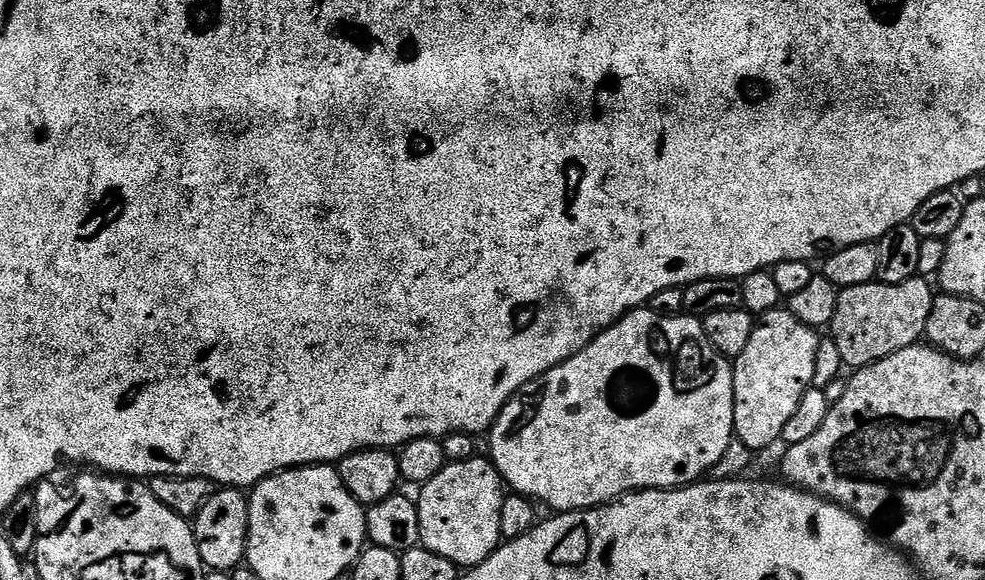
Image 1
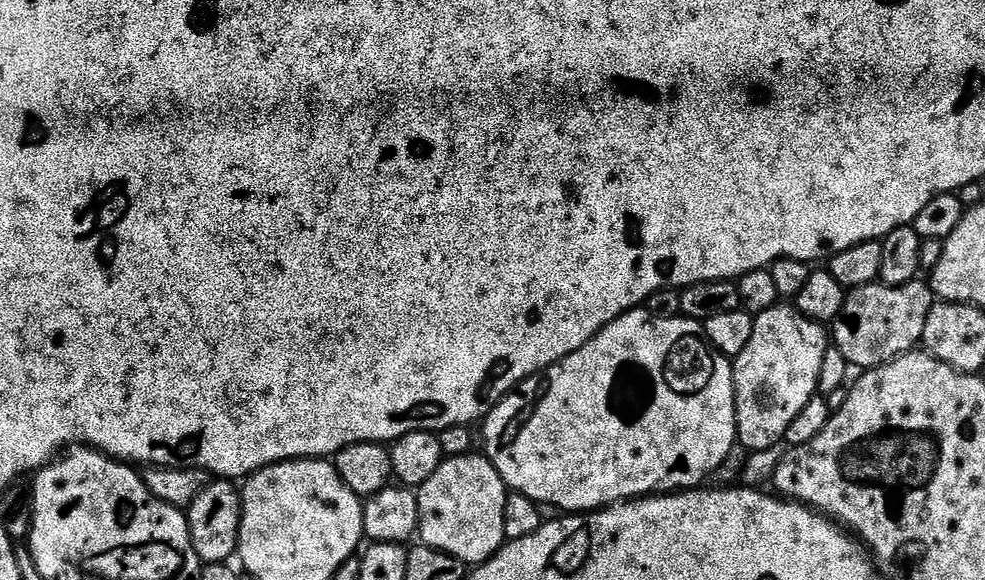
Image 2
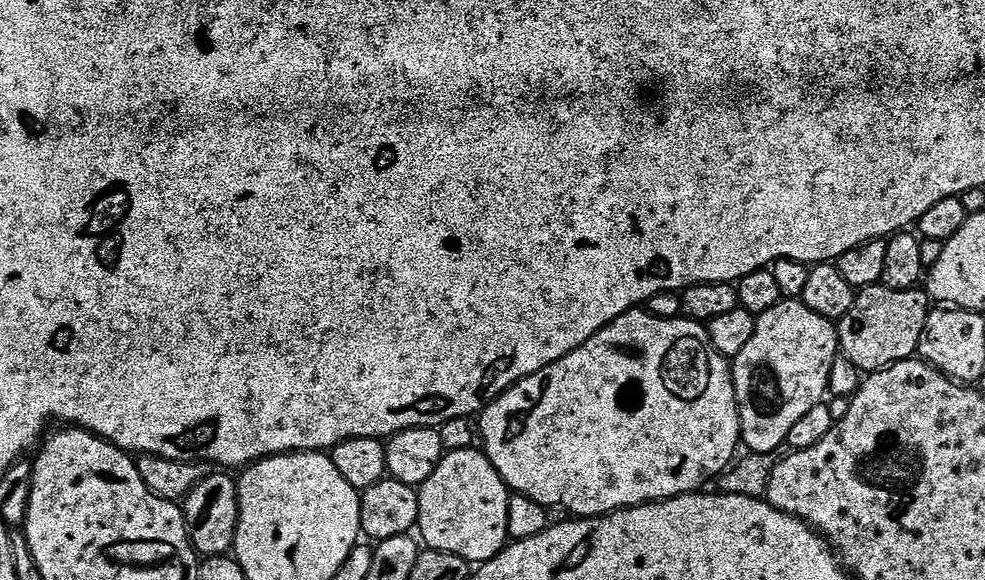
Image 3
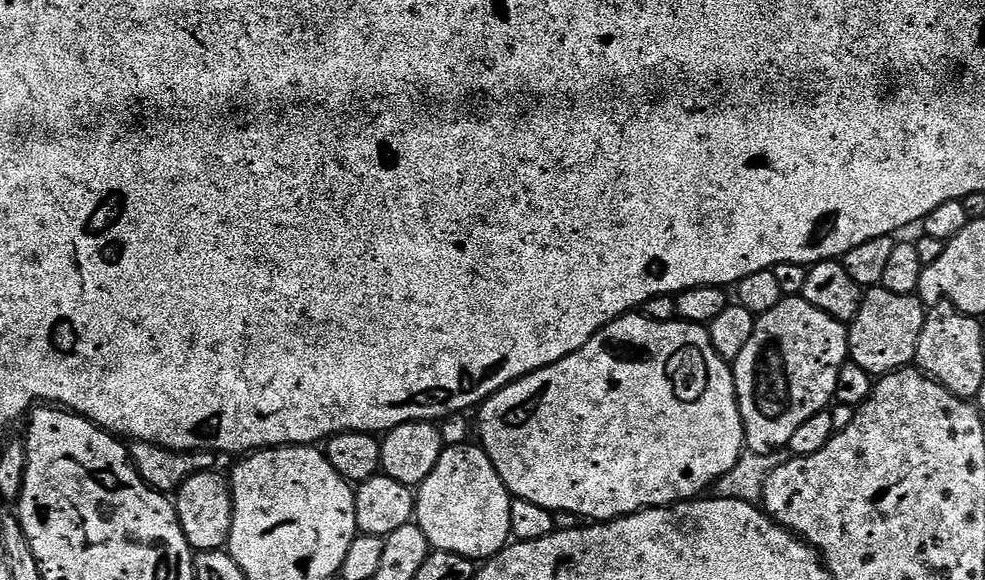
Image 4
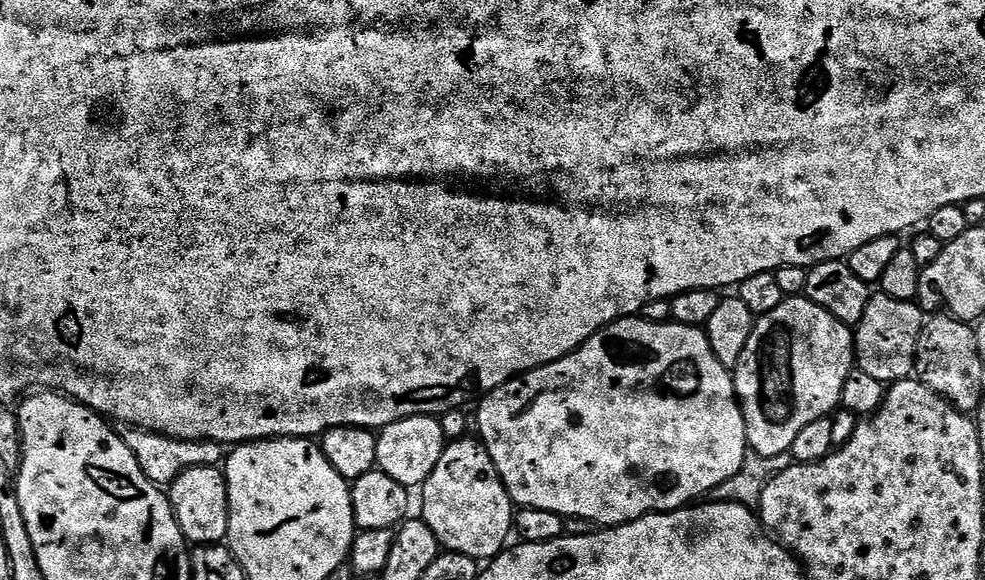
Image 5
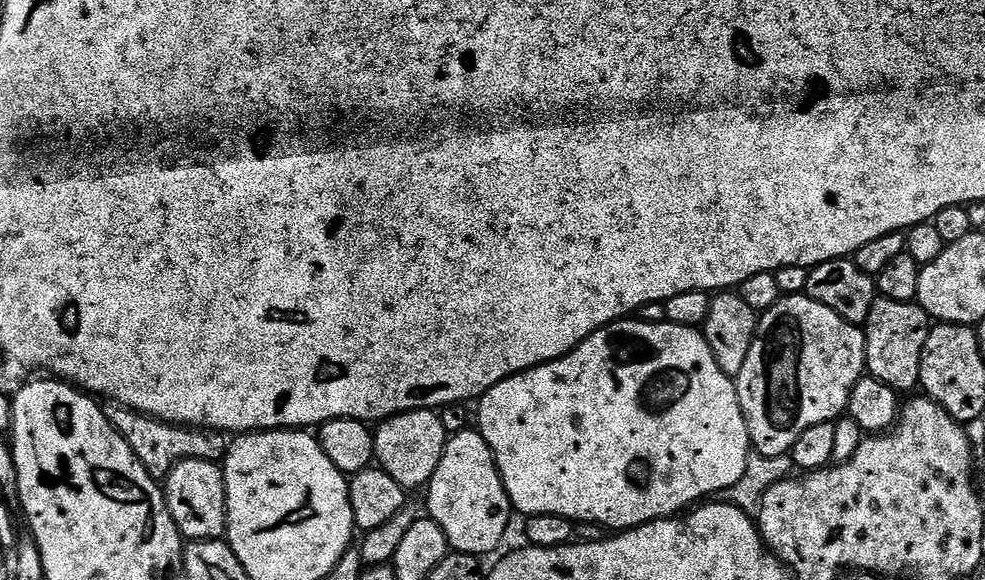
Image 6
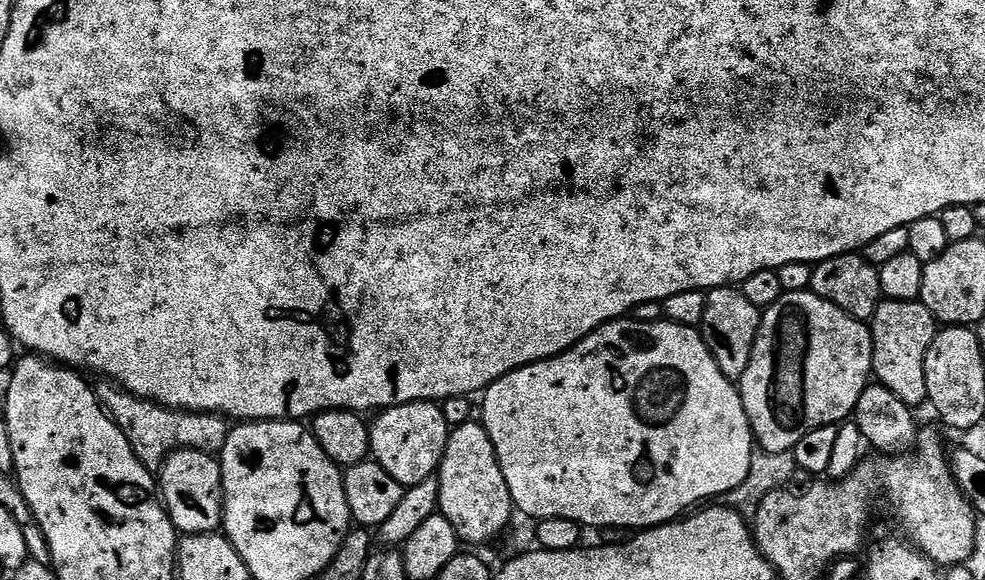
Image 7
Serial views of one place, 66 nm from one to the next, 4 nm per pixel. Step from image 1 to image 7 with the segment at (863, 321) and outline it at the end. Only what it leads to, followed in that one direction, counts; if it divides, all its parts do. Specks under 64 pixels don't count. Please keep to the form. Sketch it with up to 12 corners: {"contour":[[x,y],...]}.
{"contour":[[885,299],[870,321],[872,370],[916,410],[938,321],[920,300]]}

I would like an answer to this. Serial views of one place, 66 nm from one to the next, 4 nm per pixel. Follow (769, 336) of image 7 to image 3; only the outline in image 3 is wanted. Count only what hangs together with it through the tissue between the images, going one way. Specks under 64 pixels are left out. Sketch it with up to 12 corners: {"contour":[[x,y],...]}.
{"contour":[[803,299],[731,361],[748,452],[781,451],[829,395],[836,324]]}

